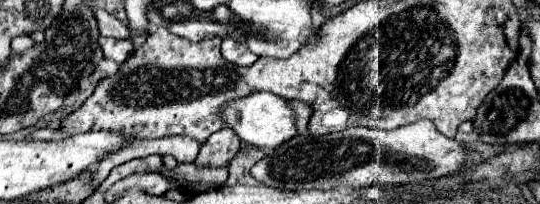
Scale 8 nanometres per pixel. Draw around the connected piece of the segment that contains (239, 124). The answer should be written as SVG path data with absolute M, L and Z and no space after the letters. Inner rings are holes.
M251 93L247 97L239 97L233 101L227 101L221 107L221 117L229 129L235 131L235 135L253 145L253 147L269 147L275 149L277 145L285 143L289 137L297 135L293 111L287 107L287 101L283 97L277 97L273 93Z

